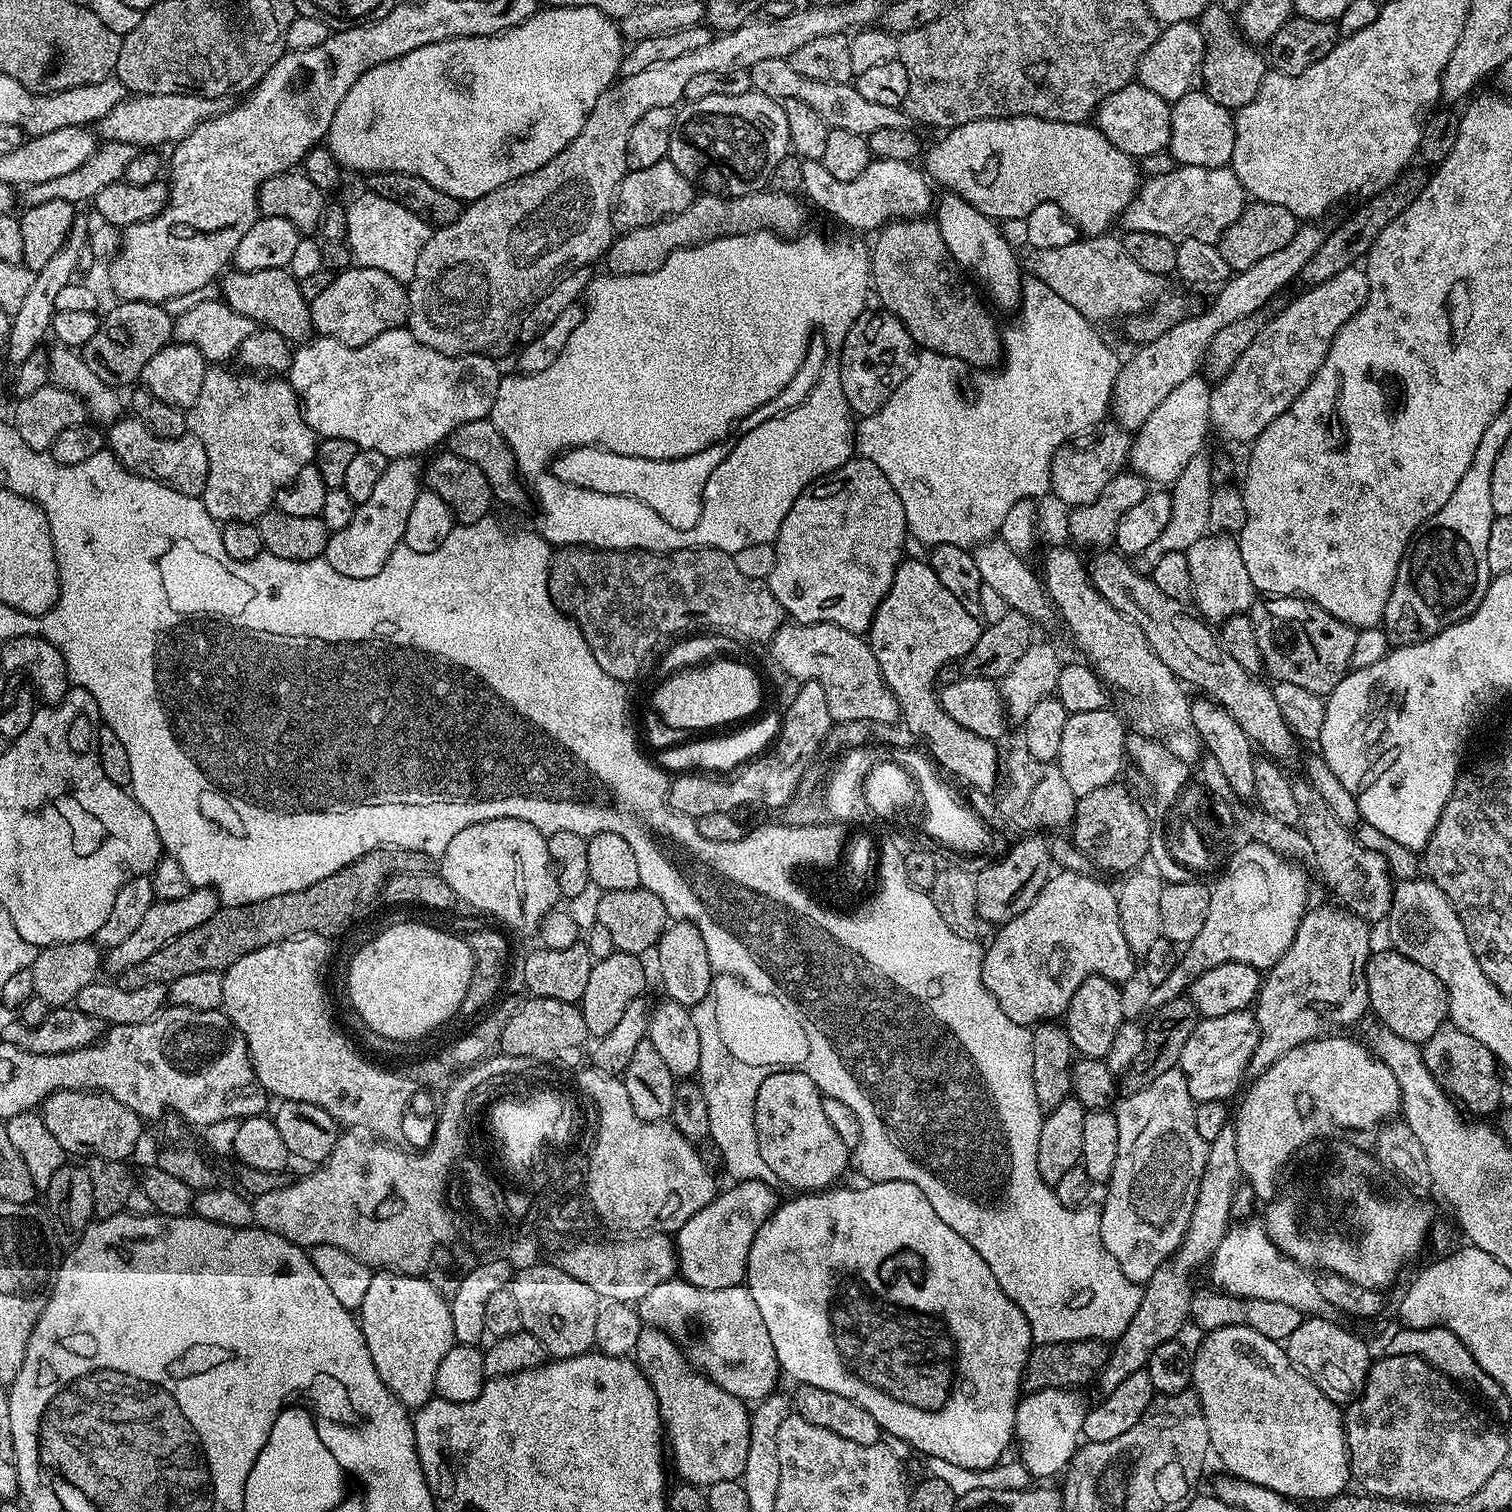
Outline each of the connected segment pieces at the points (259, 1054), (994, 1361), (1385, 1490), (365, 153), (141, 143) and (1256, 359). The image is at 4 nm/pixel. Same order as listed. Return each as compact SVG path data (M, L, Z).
M309 934L298 936L295 940L283 940L280 944L266 946L262 950L254 950L254 954L238 958L238 962L231 964L223 973L222 1011L232 1021L236 1031L244 1035L256 1080L265 1092L273 1097L280 1096L276 1098L281 1101L310 1102L326 1110L337 1125L352 1130L366 1132L369 1128L375 1128L376 1138L400 1136L404 1132L399 1123L403 1095L406 1094L404 1080L378 1073L375 1068L356 1059L349 1037L336 1029L328 1013L328 1004L324 1001L324 980L320 977L324 959L328 956L328 944L325 937Z
M897 1180L868 1182L863 1186L865 1188L836 1186L831 1190L793 1195L796 1197L785 1204L783 1201L774 1215L760 1227L758 1234L754 1234L748 1255L746 1286L762 1314L762 1322L766 1322L766 1334L770 1334L781 1373L796 1384L818 1386L821 1390L842 1394L842 1398L850 1398L850 1402L858 1402L858 1406L862 1406L862 1410L878 1422L881 1433L900 1439L925 1457L942 1458L969 1470L992 1468L1005 1459L1004 1451L1014 1444L1015 1412L1017 1401L1022 1396L1024 1363L1034 1347L1026 1314L1022 1314L1002 1286L998 1286L982 1254L978 1254L978 1250L974 1250L962 1234L950 1230L950 1226L934 1214L934 1206L926 1202L926 1194L922 1194L918 1186Z
M1381 1355L1381 1360L1377 1359L1368 1370L1368 1377L1364 1383L1364 1388L1359 1396L1351 1401L1343 1409L1344 1437L1348 1443L1348 1467L1353 1481L1361 1484L1363 1491L1369 1496L1385 1496L1387 1500L1406 1500L1409 1502L1425 1502L1424 1500L1436 1500L1437 1505L1457 1504L1465 1500L1482 1488L1482 1482L1494 1474L1494 1470L1505 1467L1508 1456L1508 1440L1500 1432L1495 1432L1492 1428L1484 1428L1478 1413L1472 1409L1472 1404L1463 1396L1461 1389L1454 1386L1454 1381L1449 1376L1444 1376L1434 1366L1430 1366L1422 1358L1417 1356L1389 1356Z
M550 8L536 12L534 18L526 18L522 26L514 26L497 36L471 36L470 38L454 38L443 40L430 46L418 46L418 50L410 50L410 54L400 56L385 64L376 64L366 70L350 86L346 98L338 106L334 114L334 122L330 122L330 130L326 137L326 146L332 151L341 169L352 172L405 172L418 178L426 178L430 186L438 186L442 194L450 194L462 202L471 202L490 194L508 184L511 180L522 178L550 162L550 158L558 158L578 134L582 134L582 126L586 126L586 118L594 110L594 102L617 79L620 71L620 59L624 57L626 41L620 34L617 21L609 18L596 8Z
M154 94L153 96L129 95L106 118L98 121L101 141L134 144L140 150L156 150L159 144L171 145L191 134L203 120L228 111L229 101L224 98L195 96L194 94Z
M1353 266L1342 270L1342 274L1334 274L1326 282L1322 282L1313 288L1304 288L1297 300L1292 300L1280 313L1273 315L1265 328L1246 347L1245 353L1238 358L1230 374L1226 374L1212 388L1210 398L1209 418L1211 427L1216 428L1224 436L1232 440L1255 440L1270 422L1278 414L1282 414L1292 403L1299 398L1302 390L1310 386L1310 382L1318 374L1338 330L1362 310L1362 306L1368 302L1368 274L1363 267Z

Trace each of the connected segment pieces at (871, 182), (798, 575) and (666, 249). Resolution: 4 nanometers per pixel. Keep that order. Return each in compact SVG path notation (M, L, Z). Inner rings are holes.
M873 159L871 164L850 182L842 182L826 170L818 160L801 160L802 192L808 195L807 203L821 208L848 228L875 233L889 221L911 217L927 217L934 208L933 185L929 177L915 163ZM929 184L929 185L928 185ZM932 187L932 188L931 188Z
M863 458L850 459L827 478L805 488L800 497L790 506L790 510L780 527L780 533L774 541L776 557L774 558L774 570L766 581L768 589L772 591L774 598L778 598L785 613L797 624L833 624L834 626L842 626L842 630L850 630L857 634L867 633L868 628L872 625L876 608L882 602L882 598L886 598L886 594L894 582L894 574L905 559L904 536L906 540L908 535L906 510L902 506L902 498L898 498L894 486L890 486L890 482L886 482L886 474L882 474L882 470L878 470L878 466L874 466L874 462Z
M761 190L745 196L721 196L697 195L682 214L674 214L638 230L619 233L606 253L607 271L614 276L650 274L650 270L658 270L658 266L662 266L662 262L666 262L666 258L679 248L693 248L723 236L741 236L751 232L775 232L788 238L805 227L805 205L800 205L795 195Z

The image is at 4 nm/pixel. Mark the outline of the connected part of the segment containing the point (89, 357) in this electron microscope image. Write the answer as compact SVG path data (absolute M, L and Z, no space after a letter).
M141 300L116 302L116 305L102 316L94 338L84 344L82 355L86 366L90 366L90 371L96 377L102 378L102 382L106 382L111 388L120 390L123 389L123 384L135 385L142 374L142 366L146 366L146 362L150 362L150 358L154 358L154 354L158 354L158 350L165 348L173 339L174 320L171 315L168 317L168 310L165 305L147 304Z

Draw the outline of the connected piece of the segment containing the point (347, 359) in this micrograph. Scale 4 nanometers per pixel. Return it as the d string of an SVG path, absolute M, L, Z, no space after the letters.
M401 326L386 330L382 334L378 334L378 338L366 342L366 346L358 346L357 348L346 346L329 336L309 339L293 351L292 365L287 370L286 379L292 385L292 389L295 390L297 396L300 397L300 407L304 410L304 420L311 426L317 437L346 438L346 442L354 442L357 449L378 450L378 454L389 458L402 456L416 458L421 455L419 452L429 451L428 453L431 453L437 446L443 445L458 426L462 426L466 422L478 422L491 417L494 398L498 394L498 386L502 379L502 373L496 369L496 364L491 360L492 358L488 354L447 356L438 350L430 350L430 346L422 346L422 342L418 342L418 338L414 338L414 334L408 331L407 327Z

